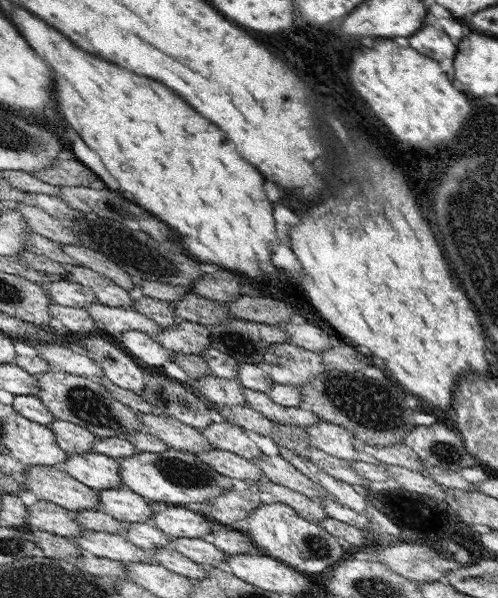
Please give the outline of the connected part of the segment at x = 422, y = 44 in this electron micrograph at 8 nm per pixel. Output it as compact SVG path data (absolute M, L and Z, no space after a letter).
M423 25L408 38L408 45L419 54L433 58L439 64L443 60L451 62L456 45L454 42L451 44L450 39L439 28L436 29L433 25Z

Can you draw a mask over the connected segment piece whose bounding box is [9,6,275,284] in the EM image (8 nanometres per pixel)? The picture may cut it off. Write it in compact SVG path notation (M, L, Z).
M11 6L9 18L17 32L31 46L31 50L49 66L55 84L53 96L57 112L79 134L85 146L99 156L105 170L117 180L119 190L131 194L131 200L135 200L137 206L145 208L173 229L174 236L177 236L175 244L195 260L217 265L221 269L263 284L266 273L259 269L257 260L269 262L267 242L275 238L271 204L261 190L259 172L245 160L237 160L239 156L233 150L233 144L227 144L225 134L159 82L137 76L121 66L79 50L65 36L61 36L57 30L53 30L33 14Z

